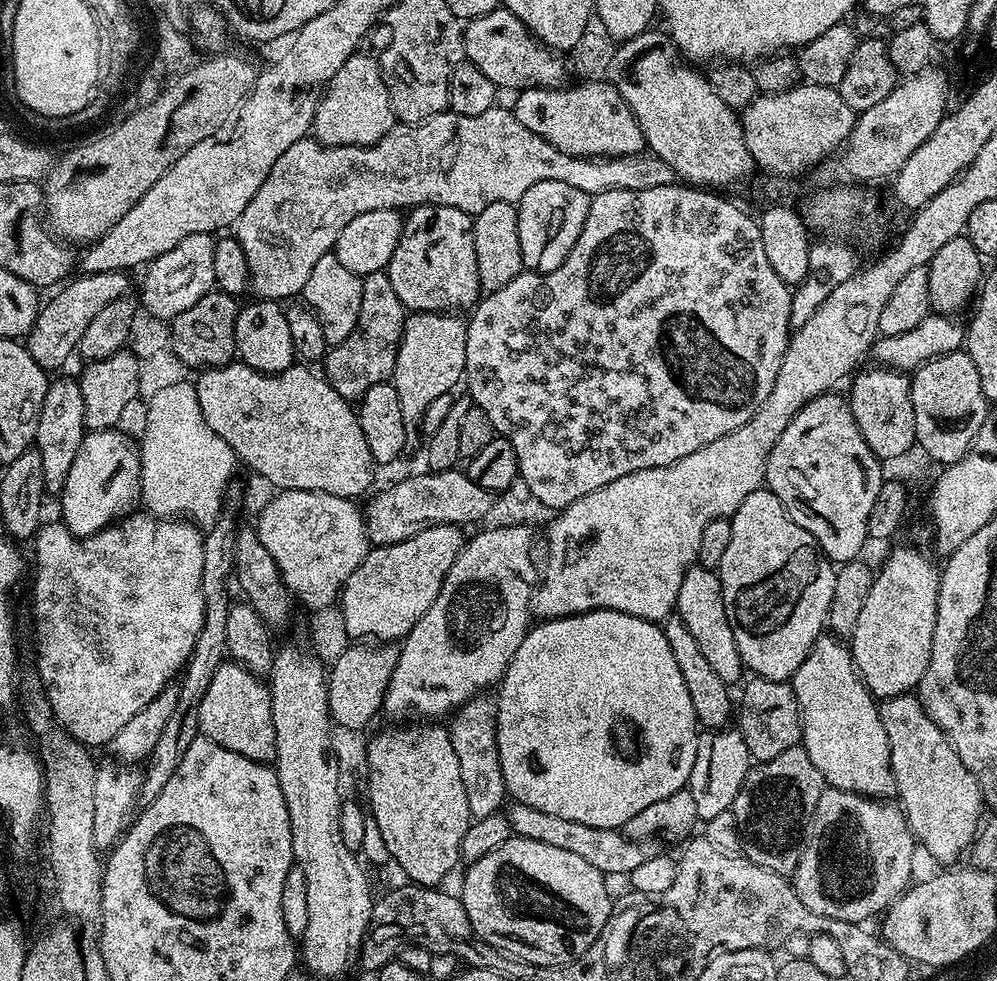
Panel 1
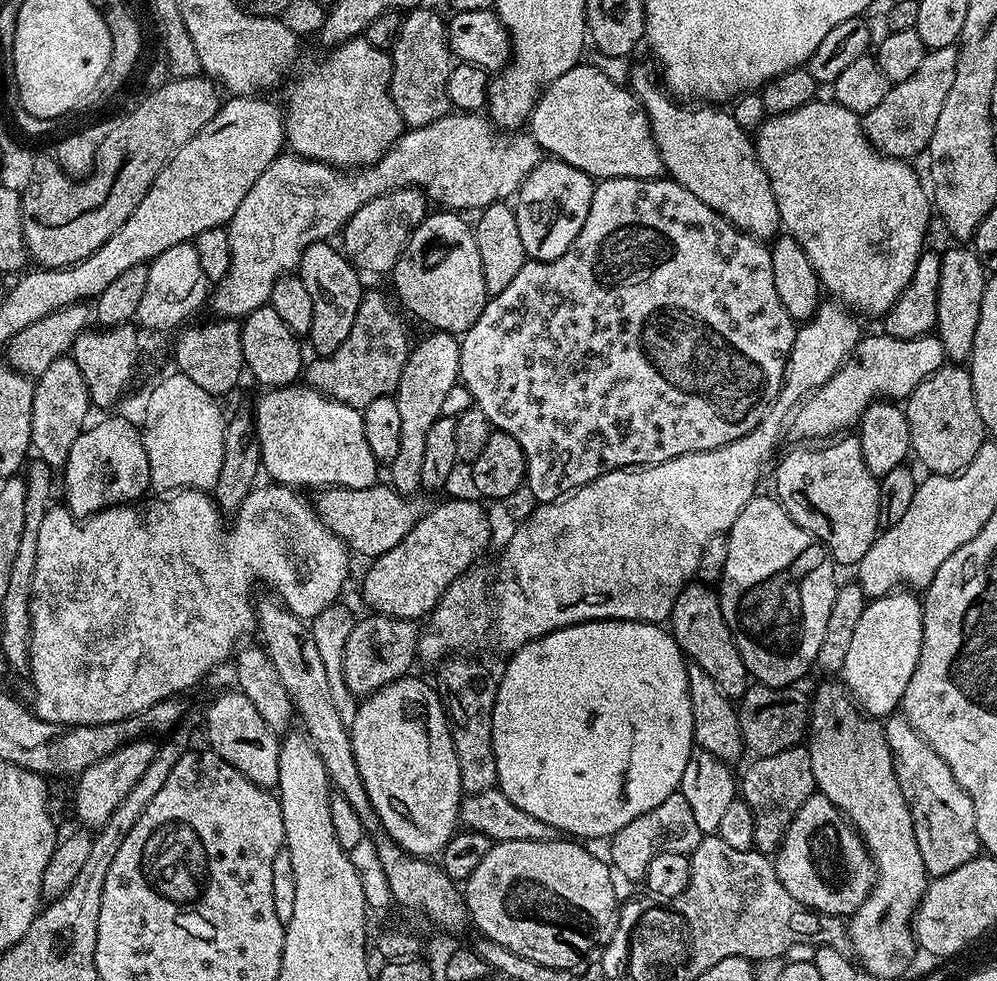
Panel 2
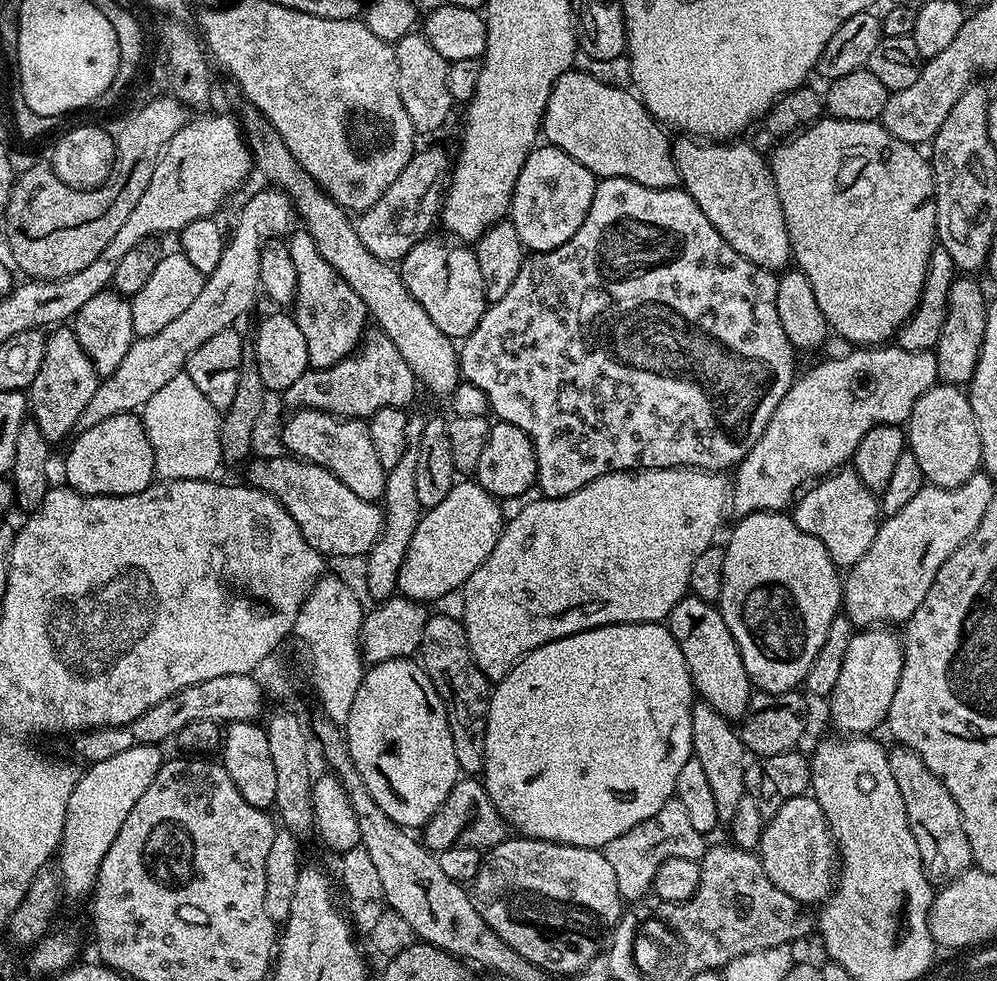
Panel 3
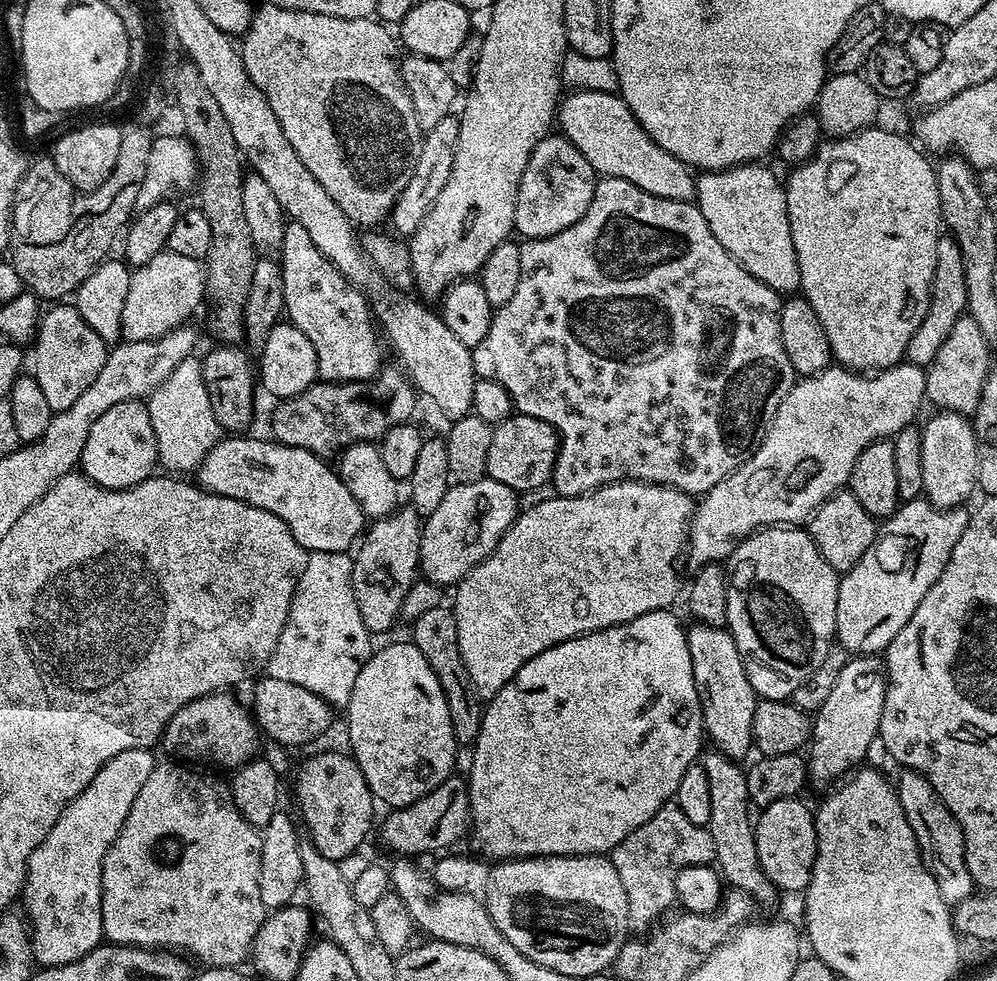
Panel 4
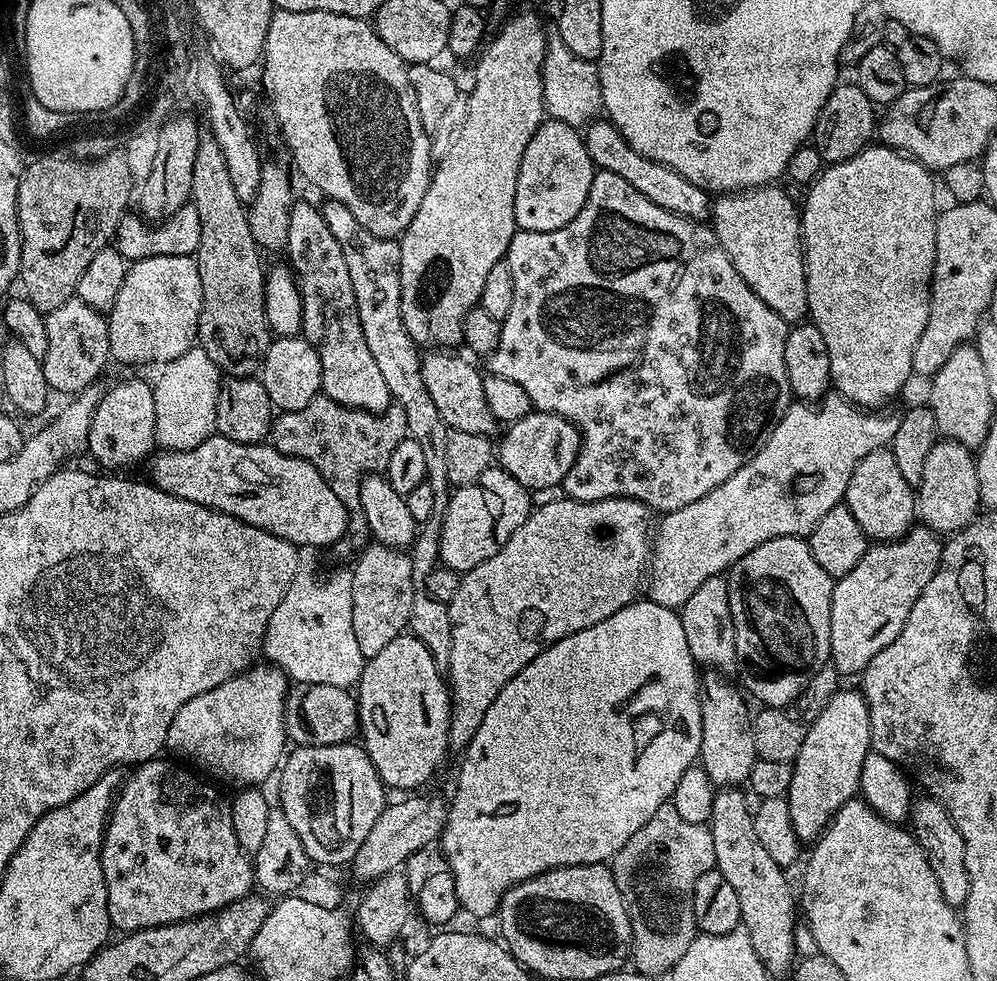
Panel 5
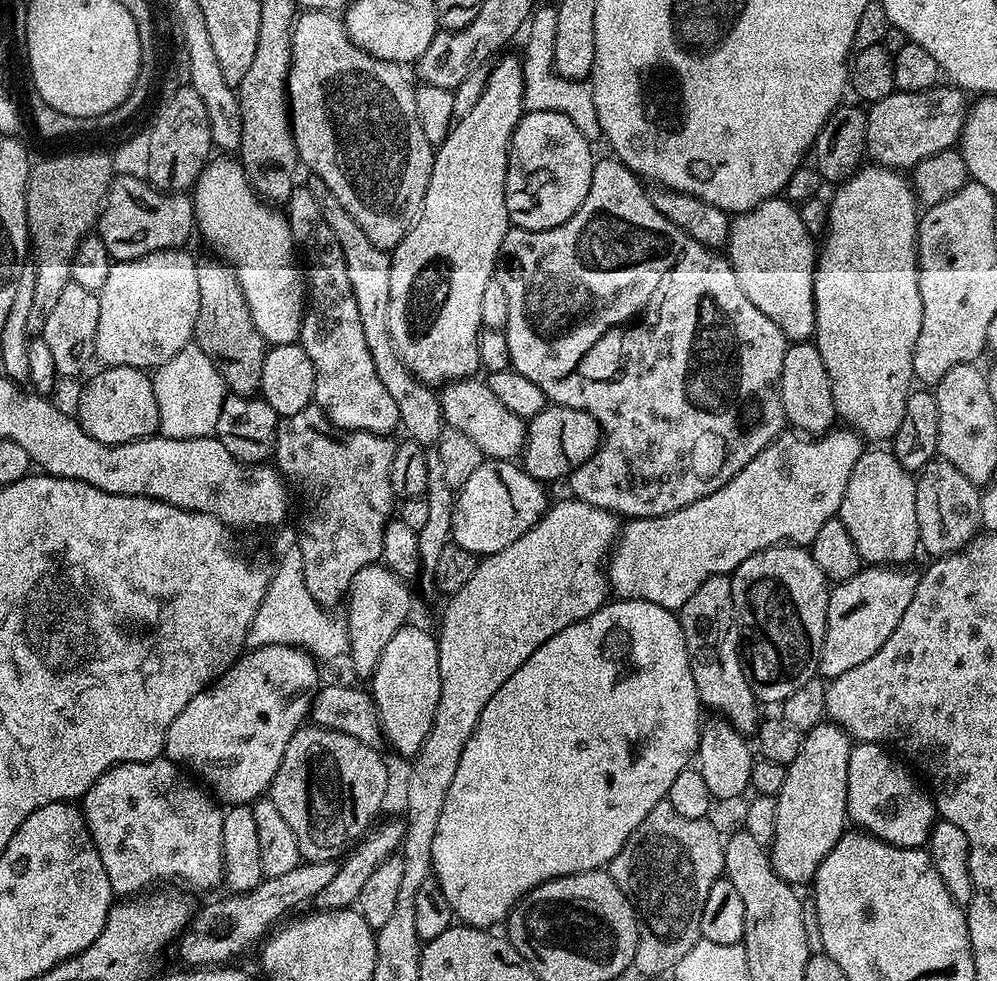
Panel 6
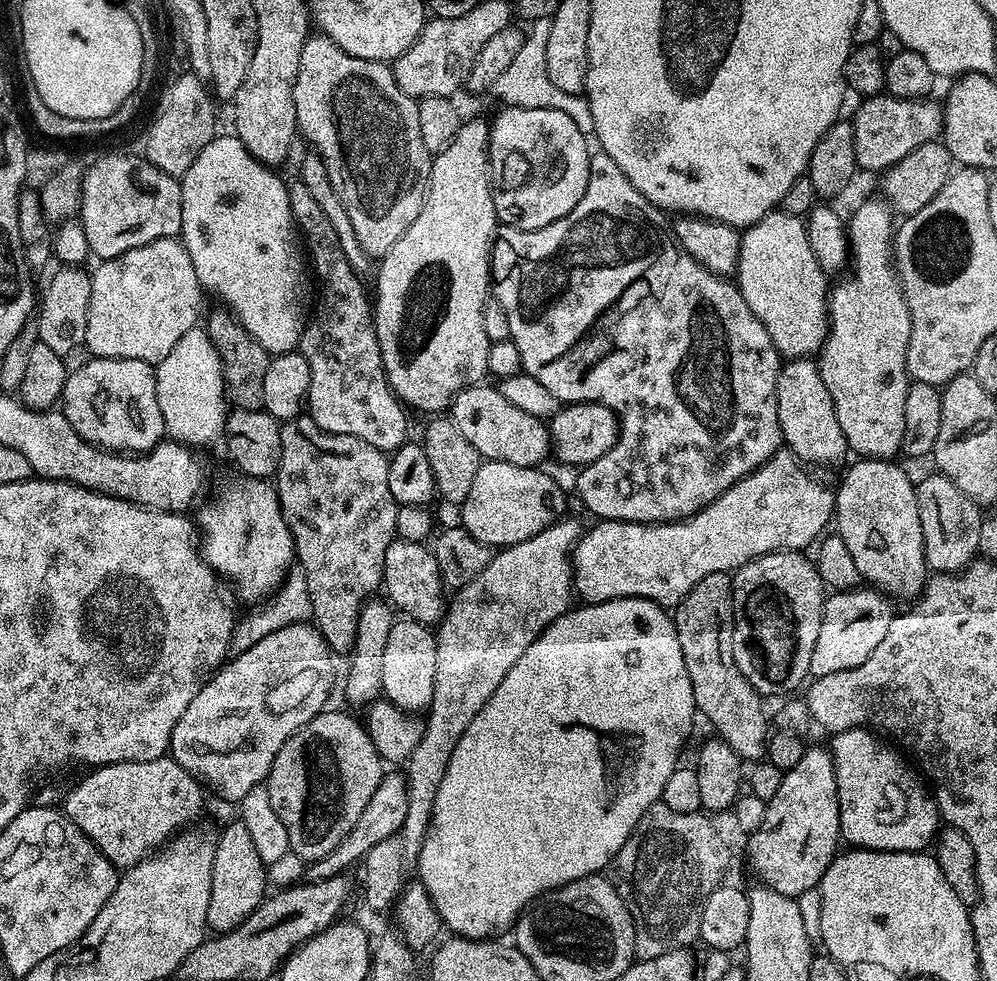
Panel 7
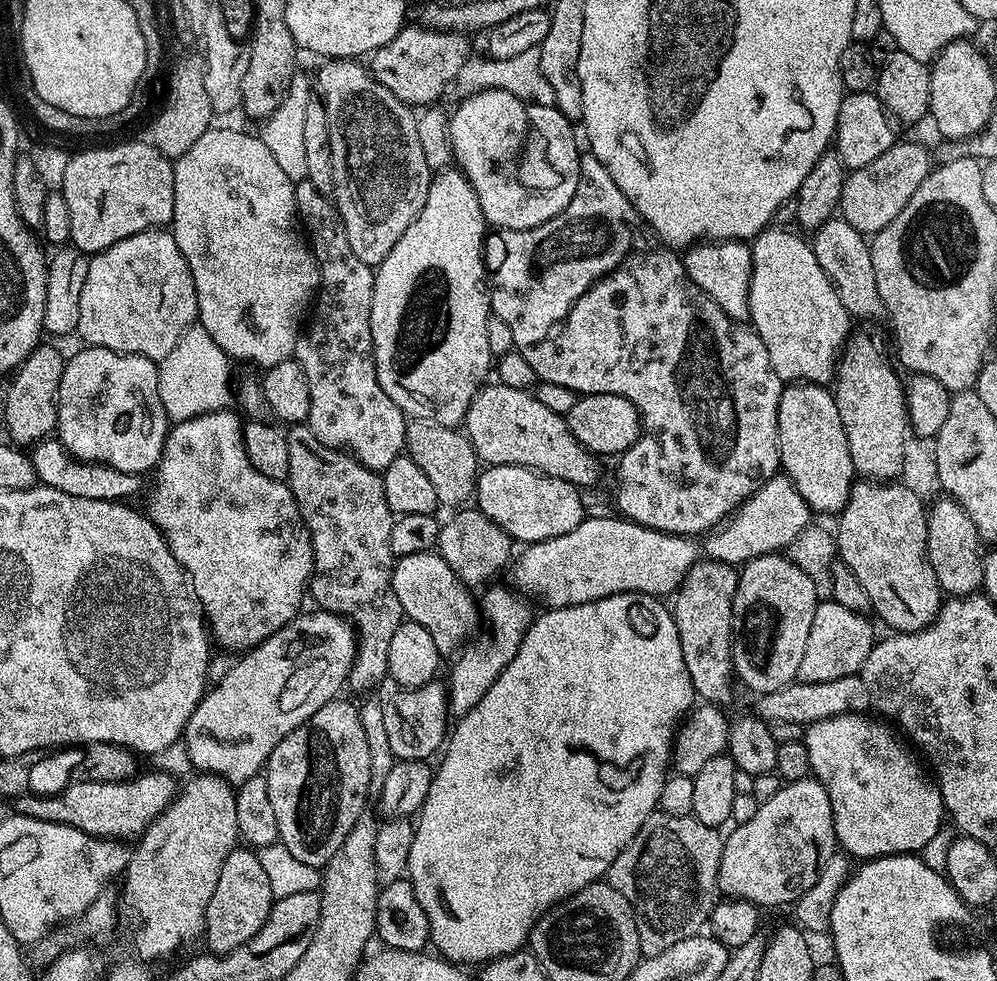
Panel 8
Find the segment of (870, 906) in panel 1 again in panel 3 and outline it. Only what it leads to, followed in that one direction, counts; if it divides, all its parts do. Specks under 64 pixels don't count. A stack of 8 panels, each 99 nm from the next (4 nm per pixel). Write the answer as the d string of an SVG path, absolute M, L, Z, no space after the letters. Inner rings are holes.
M805 794L790 798L772 815L764 825L758 855L770 882L774 882L774 886L778 886L782 894L790 894L790 898L797 900L801 906L819 905L832 895L832 889L838 879L838 853L832 827L822 814L822 806L818 806L815 796Z

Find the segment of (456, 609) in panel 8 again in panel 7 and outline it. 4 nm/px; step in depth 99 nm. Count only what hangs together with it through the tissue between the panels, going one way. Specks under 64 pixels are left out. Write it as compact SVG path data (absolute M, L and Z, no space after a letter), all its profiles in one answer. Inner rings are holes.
M399 538L393 540L386 550L382 588L385 593L388 591L387 599L399 611L401 608L404 611L401 613L407 619L429 626L439 625L443 620L446 611L446 585L440 577L436 553L427 543L406 542Z

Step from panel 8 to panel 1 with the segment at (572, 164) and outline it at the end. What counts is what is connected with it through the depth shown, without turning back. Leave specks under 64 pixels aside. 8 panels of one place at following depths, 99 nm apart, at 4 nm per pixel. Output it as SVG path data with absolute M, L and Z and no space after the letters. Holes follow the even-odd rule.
M538 182L538 186L530 186L530 190L522 194L516 213L525 269L543 274L558 270L558 266L566 262L566 254L570 254L574 242L578 242L578 234L582 234L589 199L585 192L566 186L566 182Z

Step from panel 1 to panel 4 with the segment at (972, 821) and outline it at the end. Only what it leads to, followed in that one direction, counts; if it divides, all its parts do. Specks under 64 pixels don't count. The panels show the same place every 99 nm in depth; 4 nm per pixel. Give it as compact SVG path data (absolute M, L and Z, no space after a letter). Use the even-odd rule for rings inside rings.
M907 770L899 774L900 781L897 779L894 784L896 796L900 799L900 805L906 814L906 822L910 822L910 830L914 830L920 856L924 859L934 882L938 882L938 894L942 894L949 906L960 904L974 892L970 870L966 870L964 831L961 830L952 811L944 805L942 798L938 798L934 786L930 786L925 776Z

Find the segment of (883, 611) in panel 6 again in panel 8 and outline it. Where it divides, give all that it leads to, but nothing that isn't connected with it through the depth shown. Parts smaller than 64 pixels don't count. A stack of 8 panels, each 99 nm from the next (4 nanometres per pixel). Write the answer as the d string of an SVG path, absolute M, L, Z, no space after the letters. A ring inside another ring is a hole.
M831 598L824 601L817 603L814 610L814 622L810 622L810 638L806 638L802 666L798 666L798 677L806 684L834 682L834 678L846 678L846 674L854 674L860 669L862 662L866 662L878 639L878 633L872 629L867 615L850 610Z

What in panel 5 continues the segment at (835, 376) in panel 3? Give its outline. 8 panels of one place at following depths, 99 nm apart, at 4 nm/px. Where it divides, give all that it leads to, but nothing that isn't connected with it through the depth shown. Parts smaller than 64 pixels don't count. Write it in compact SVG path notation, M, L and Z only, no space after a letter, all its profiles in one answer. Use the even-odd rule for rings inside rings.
M839 394L825 395L815 406L808 402L789 404L766 446L750 462L698 502L667 513L661 524L659 521L650 544L647 599L679 610L706 578L727 573L762 542L779 536L811 536L814 526L843 501L854 466L866 454L891 445L900 416L884 414L857 408Z

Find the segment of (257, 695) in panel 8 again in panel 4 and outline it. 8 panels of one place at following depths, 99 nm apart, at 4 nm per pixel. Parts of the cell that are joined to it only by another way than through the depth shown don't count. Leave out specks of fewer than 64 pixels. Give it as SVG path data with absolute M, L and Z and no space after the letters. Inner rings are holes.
M223 691L203 696L182 706L182 710L178 710L174 718L170 718L162 737L162 748L172 755L169 757L184 762L201 760L204 764L213 760L227 770L235 770L257 755L256 747L262 741L257 723L245 705L244 709L234 697L228 695L232 694Z

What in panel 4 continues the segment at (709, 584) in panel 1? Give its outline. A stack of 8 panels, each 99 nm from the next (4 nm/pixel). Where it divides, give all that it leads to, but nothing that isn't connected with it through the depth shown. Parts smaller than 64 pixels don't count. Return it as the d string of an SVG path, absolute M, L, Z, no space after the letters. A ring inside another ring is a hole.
M699 622L691 626L693 628L687 629L690 662L694 670L694 686L700 699L700 719L707 739L712 739L711 747L729 760L743 761L743 756L754 748L752 727L758 703L756 691L754 686L750 686L750 678L746 678L738 646L727 627L715 628Z

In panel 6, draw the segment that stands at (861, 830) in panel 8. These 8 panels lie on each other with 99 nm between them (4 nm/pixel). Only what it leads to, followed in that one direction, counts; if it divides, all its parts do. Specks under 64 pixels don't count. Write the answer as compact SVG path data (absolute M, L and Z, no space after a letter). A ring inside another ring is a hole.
M859 741L853 745L847 766L849 821L888 844L923 847L936 821L935 801L923 787L919 788L910 776L911 771L903 763L897 765L887 752L881 744Z

